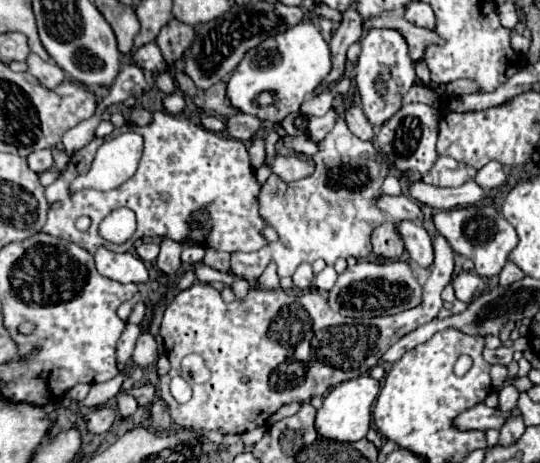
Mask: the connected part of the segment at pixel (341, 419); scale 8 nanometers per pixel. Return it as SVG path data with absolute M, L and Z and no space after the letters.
M361 375L357 379L345 381L335 385L329 395L323 401L323 407L317 411L317 419L315 419L315 427L319 431L319 435L327 437L327 439L335 439L335 441L359 441L367 435L369 425L371 425L371 407L377 399L381 391L381 383L377 379L373 379L371 375Z

